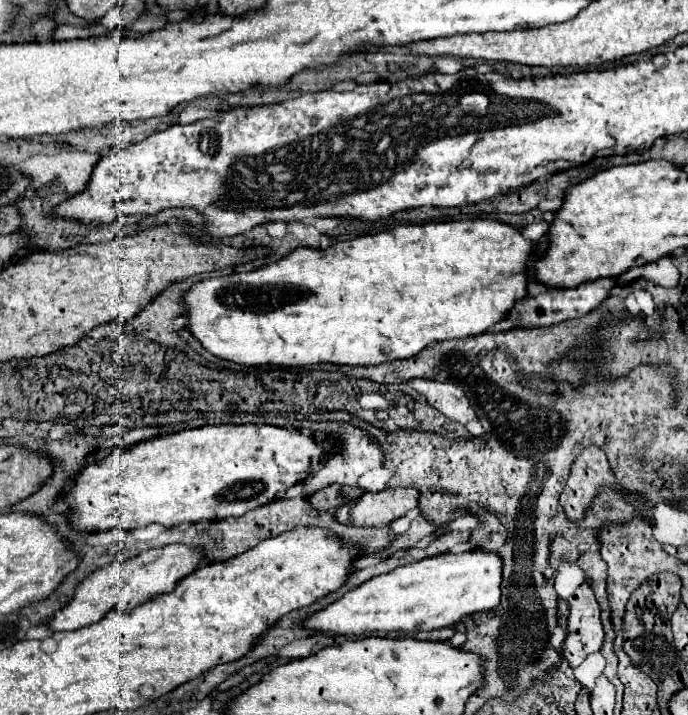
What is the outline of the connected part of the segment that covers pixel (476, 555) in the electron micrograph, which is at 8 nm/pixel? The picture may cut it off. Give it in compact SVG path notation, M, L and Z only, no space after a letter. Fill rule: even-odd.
M462 552L462 554L438 554L438 556L432 556L432 558L426 558L426 560L418 560L418 562L412 562L408 566L400 566L392 572L386 572L386 574L380 574L380 576L374 576L370 580L366 580L364 584L360 584L358 588L354 590L348 590L344 596L340 596L336 602L328 604L326 608L322 608L320 612L312 614L310 618L306 618L302 622L304 628L308 630L314 630L318 634L332 634L332 636L374 636L374 632L378 634L388 634L388 632L406 632L406 634L414 634L414 632L422 632L422 630L436 630L436 628L448 628L448 626L454 626L460 622L460 616L464 614L474 614L474 612L486 612L486 610L492 610L500 604L500 596L502 596L502 590L500 590L500 582L502 582L502 560L496 556L496 554L486 554L486 552Z

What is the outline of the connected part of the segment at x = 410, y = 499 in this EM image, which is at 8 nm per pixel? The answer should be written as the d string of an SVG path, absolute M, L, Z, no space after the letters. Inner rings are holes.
M390 488L382 492L368 492L362 498L340 506L334 514L336 522L346 526L380 528L392 520L404 516L418 506L418 490L414 488Z

